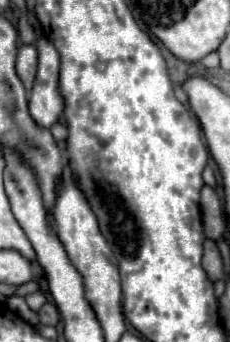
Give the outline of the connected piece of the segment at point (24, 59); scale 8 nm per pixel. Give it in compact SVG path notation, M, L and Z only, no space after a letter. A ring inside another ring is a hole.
M25 44L17 54L17 76L21 78L25 90L29 92L37 74L37 48L33 44Z

